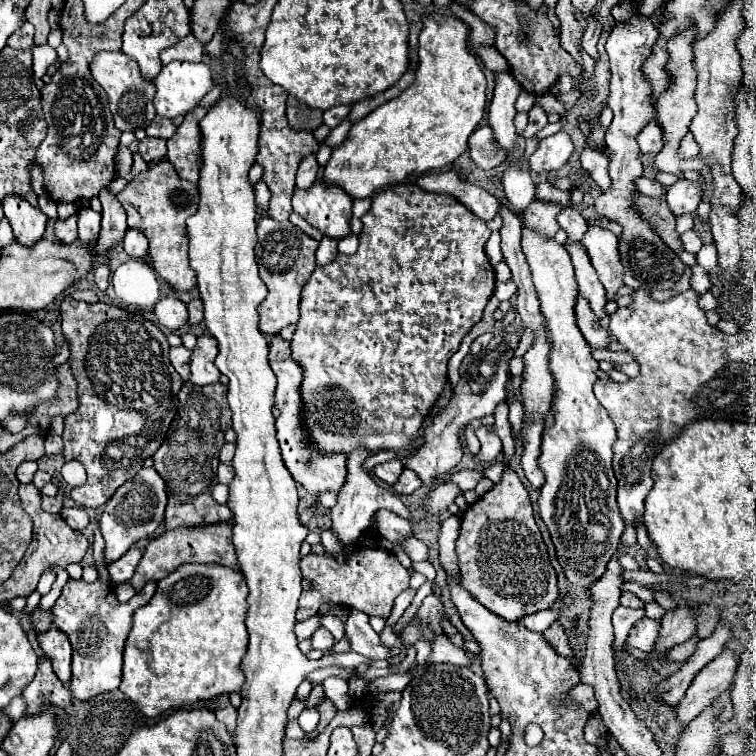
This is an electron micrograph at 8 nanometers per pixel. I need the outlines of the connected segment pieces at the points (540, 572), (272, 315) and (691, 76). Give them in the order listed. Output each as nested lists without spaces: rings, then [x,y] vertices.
[[[508,468],[502,474],[502,480],[492,490],[488,490],[478,502],[468,506],[466,514],[462,516],[460,536],[456,540],[456,554],[458,554],[458,566],[464,588],[482,606],[486,606],[490,612],[504,618],[506,622],[520,622],[528,614],[548,610],[558,598],[556,572],[548,560],[546,544],[542,542],[540,530],[534,522],[534,512],[528,500],[528,492],[512,468]]]
[[[268,216],[258,220],[258,244],[256,244],[256,262],[260,278],[268,286],[268,298],[258,307],[259,328],[262,334],[276,334],[278,330],[298,322],[298,302],[300,292],[306,286],[310,274],[316,268],[316,248],[318,240],[304,234],[290,222],[278,222]]]
[[[690,22],[686,28],[676,32],[672,38],[666,40],[666,50],[668,50],[668,62],[666,62],[666,72],[670,76],[668,88],[656,98],[654,110],[656,110],[656,122],[660,124],[664,132],[664,146],[662,150],[654,156],[654,170],[656,172],[686,172],[686,170],[696,170],[704,176],[704,180],[710,180],[712,174],[708,172],[708,164],[699,156],[695,158],[680,158],[678,148],[680,140],[688,134],[690,122],[694,114],[698,112],[698,106],[694,102],[694,92],[696,92],[696,70],[694,70],[694,52],[692,52],[692,40],[696,36],[696,24]]]

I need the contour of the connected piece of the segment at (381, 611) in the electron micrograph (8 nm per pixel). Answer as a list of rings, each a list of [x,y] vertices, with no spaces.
[[[362,546],[344,564],[338,564],[338,560],[332,558],[332,574],[322,572],[322,586],[316,584],[316,590],[302,592],[296,620],[302,622],[302,620],[318,614],[318,606],[322,600],[342,604],[346,608],[356,608],[368,616],[380,616],[386,620],[392,612],[394,598],[408,588],[408,582],[410,582],[408,570],[396,560],[396,556],[392,552],[388,552],[384,548]]]

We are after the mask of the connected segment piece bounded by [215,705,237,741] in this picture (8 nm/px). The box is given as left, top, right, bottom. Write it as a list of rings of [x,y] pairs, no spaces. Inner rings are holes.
[[[229,705],[215,711],[217,720],[226,724],[230,737],[234,741],[234,730],[236,728],[237,709]]]

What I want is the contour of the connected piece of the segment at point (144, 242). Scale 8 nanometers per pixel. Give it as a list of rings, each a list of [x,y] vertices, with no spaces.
[[[130,228],[126,232],[126,236],[124,236],[124,250],[126,250],[126,254],[130,254],[134,258],[146,256],[146,252],[148,252],[148,238],[142,232]]]

